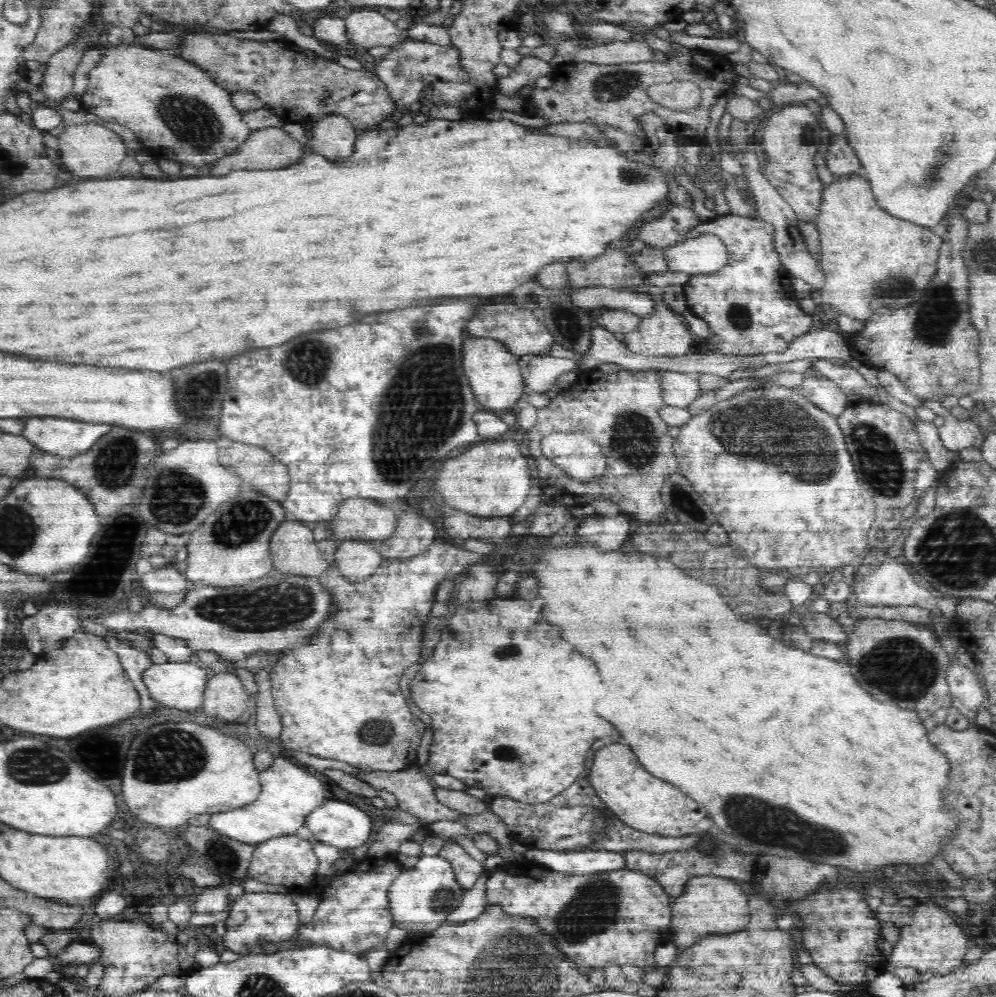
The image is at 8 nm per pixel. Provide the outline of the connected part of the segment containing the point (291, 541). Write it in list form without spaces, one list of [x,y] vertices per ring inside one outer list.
[[[286,518],[272,532],[272,536],[270,536],[269,545],[273,568],[286,574],[305,575],[309,577],[316,577],[320,572],[325,572],[330,564],[322,558],[314,542],[312,530],[308,529],[304,521]]]

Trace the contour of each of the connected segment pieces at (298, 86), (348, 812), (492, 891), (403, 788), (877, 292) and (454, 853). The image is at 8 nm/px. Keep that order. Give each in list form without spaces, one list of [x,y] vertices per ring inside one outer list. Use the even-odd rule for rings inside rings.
[[[200,32],[200,33],[190,33],[185,36],[185,43],[179,48],[178,53],[186,57],[188,60],[195,61],[196,64],[202,65],[204,68],[208,69],[208,72],[215,77],[215,81],[223,85],[224,88],[228,89],[228,92],[234,92],[234,90],[252,90],[258,96],[263,98],[263,101],[268,108],[271,108],[279,117],[285,121],[299,122],[301,124],[307,123],[312,120],[318,120],[320,116],[326,114],[342,114],[348,120],[351,120],[354,124],[356,130],[364,130],[371,125],[379,125],[382,120],[388,119],[388,116],[392,116],[392,111],[395,109],[397,104],[392,98],[391,92],[388,90],[387,84],[374,72],[367,71],[366,69],[351,70],[338,63],[338,61],[332,60],[328,56],[321,56],[315,51],[310,50],[299,50],[297,47],[293,47],[291,43],[287,40],[274,41],[274,42],[264,42],[264,41],[252,41],[252,40],[239,40],[232,37],[231,35],[224,34],[213,34],[212,32]]]
[[[326,800],[304,818],[303,827],[310,840],[342,851],[365,845],[371,834],[371,819],[348,802]]]
[[[526,856],[500,865],[488,880],[487,899],[490,905],[498,904],[508,916],[532,918],[534,924],[554,936],[556,948],[576,967],[576,971],[588,978],[594,970],[604,970],[615,964],[631,964],[644,968],[655,966],[655,950],[662,944],[662,934],[670,927],[672,896],[648,874],[635,869],[592,872],[591,874],[562,874],[530,861]]]
[[[359,768],[356,778],[367,782],[378,790],[392,792],[397,798],[398,806],[410,813],[420,814],[428,821],[454,821],[457,812],[444,807],[434,797],[434,783],[430,773],[423,768],[402,769],[401,771],[364,770]]]
[[[852,175],[825,185],[816,219],[822,258],[818,263],[824,275],[819,288],[821,301],[831,304],[840,314],[865,321],[881,305],[902,308],[904,304],[916,302],[922,296],[928,282],[937,273],[936,262],[943,238],[936,235],[928,226],[904,220],[882,210],[876,204],[870,183],[866,178]]]
[[[457,843],[447,844],[439,851],[452,868],[453,879],[464,891],[471,889],[479,878],[479,875],[486,870],[484,864],[470,857]]]

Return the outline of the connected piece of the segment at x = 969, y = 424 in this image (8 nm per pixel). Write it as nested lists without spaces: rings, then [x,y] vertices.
[[[948,416],[943,425],[938,427],[939,437],[943,445],[953,451],[961,451],[964,448],[974,446],[976,438],[980,435],[979,425],[974,419],[959,420]]]

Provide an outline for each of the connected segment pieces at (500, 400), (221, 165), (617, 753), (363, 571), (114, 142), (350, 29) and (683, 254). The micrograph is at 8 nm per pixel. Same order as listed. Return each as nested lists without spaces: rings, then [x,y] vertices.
[[[467,334],[463,338],[462,355],[465,377],[481,408],[508,412],[515,403],[520,403],[525,390],[523,372],[517,364],[519,358],[512,355],[504,342],[494,337]]]
[[[282,127],[254,129],[235,151],[212,164],[210,174],[220,176],[236,168],[282,168],[284,164],[296,164],[305,152],[302,146]]]
[[[610,744],[596,750],[588,780],[605,807],[610,808],[624,824],[640,832],[654,836],[680,837],[716,830],[712,828],[716,824],[712,820],[706,820],[706,814],[700,810],[702,806],[696,800],[692,800],[676,786],[646,774],[628,746]]]
[[[370,540],[337,541],[334,565],[350,580],[364,580],[380,566],[383,556],[377,543]]]
[[[90,122],[85,124],[74,124],[74,126],[64,126],[64,132],[59,135],[59,161],[63,170],[70,170],[78,176],[102,176],[116,172],[120,163],[126,158],[126,145],[122,138],[106,128],[104,124]]]
[[[354,10],[343,18],[346,29],[346,42],[362,48],[375,46],[392,46],[400,43],[403,32],[396,27],[389,16],[374,10]]]
[[[704,234],[664,249],[670,271],[689,272],[693,275],[709,275],[725,268],[728,249],[722,239]]]

